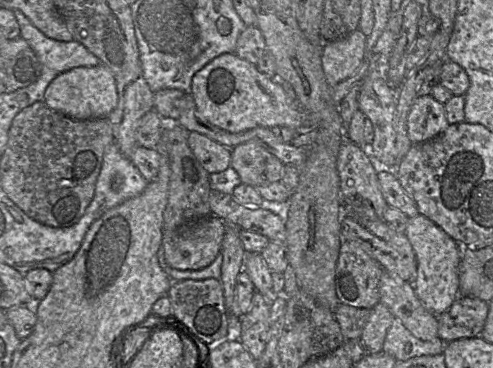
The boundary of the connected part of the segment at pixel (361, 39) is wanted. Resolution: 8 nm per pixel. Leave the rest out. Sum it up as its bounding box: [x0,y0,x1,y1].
[322,29,367,86]

